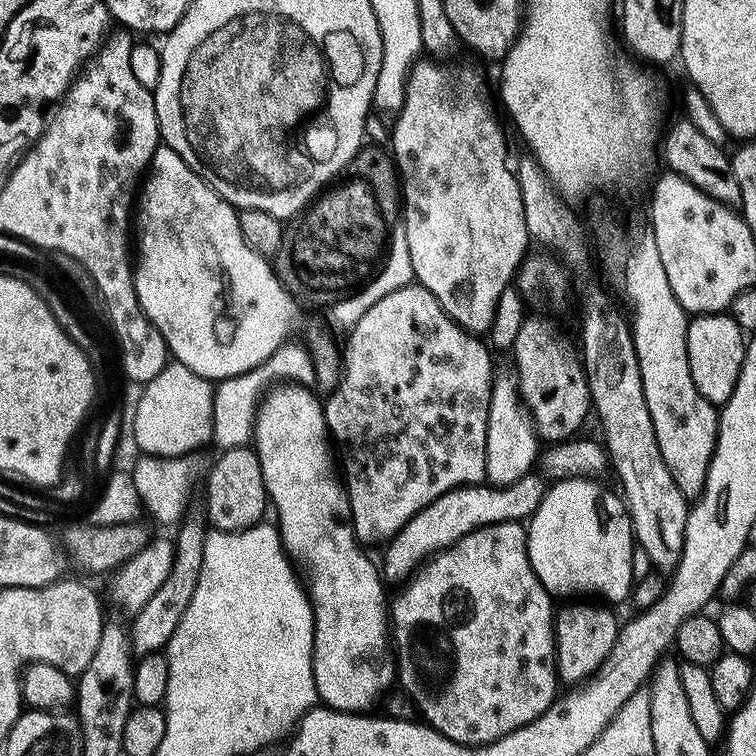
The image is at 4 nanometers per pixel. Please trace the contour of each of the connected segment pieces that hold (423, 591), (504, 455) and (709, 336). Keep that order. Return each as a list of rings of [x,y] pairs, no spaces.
[[[511,520],[505,524],[488,524],[466,534],[456,544],[452,544],[444,552],[439,552],[431,560],[425,560],[410,579],[403,585],[404,588],[397,594],[396,600],[390,604],[390,636],[394,641],[394,655],[399,687],[416,703],[417,713],[423,723],[438,730],[446,738],[459,744],[479,746],[489,744],[538,718],[547,710],[552,701],[557,699],[556,684],[556,621],[554,619],[554,597],[551,592],[542,586],[536,573],[533,553],[530,551],[530,536],[524,533],[523,523]]]
[[[511,371],[495,373],[486,426],[486,480],[493,488],[505,488],[533,471],[538,460],[536,426],[520,399],[516,377]]]
[[[696,314],[689,319],[686,334],[686,354],[690,362],[690,378],[698,386],[698,394],[711,404],[723,406],[734,394],[738,374],[744,361],[746,333],[734,322],[731,314]]]

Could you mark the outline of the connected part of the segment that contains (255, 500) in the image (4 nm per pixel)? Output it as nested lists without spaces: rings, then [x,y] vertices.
[[[245,446],[245,447],[239,447],[239,448],[225,448],[223,451],[219,453],[215,457],[215,460],[213,462],[213,466],[211,469],[209,469],[207,477],[206,477],[206,483],[208,483],[208,486],[204,490],[204,508],[203,511],[206,513],[206,520],[209,525],[215,531],[218,532],[244,532],[248,528],[252,528],[255,526],[255,524],[261,523],[265,519],[264,511],[269,511],[270,508],[270,501],[268,498],[268,491],[266,490],[266,482],[262,478],[262,462],[258,458],[258,454],[256,453],[255,447],[252,446]]]

